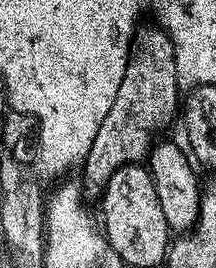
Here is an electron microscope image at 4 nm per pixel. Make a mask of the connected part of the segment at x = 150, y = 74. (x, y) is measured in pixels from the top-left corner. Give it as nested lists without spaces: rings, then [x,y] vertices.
[[[143,23],[136,29],[132,49],[126,61],[128,67],[119,85],[118,95],[111,104],[106,120],[98,126],[97,135],[87,150],[80,172],[83,193],[99,197],[107,180],[120,167],[143,163],[154,145],[152,136],[166,129],[180,110],[182,94],[177,80],[177,58],[173,40],[163,27]]]

